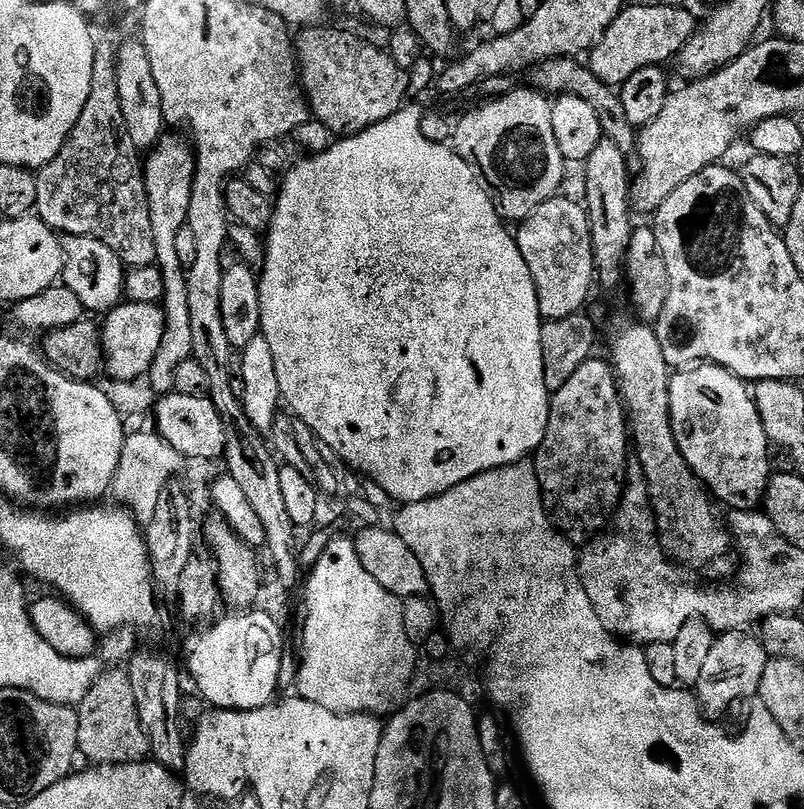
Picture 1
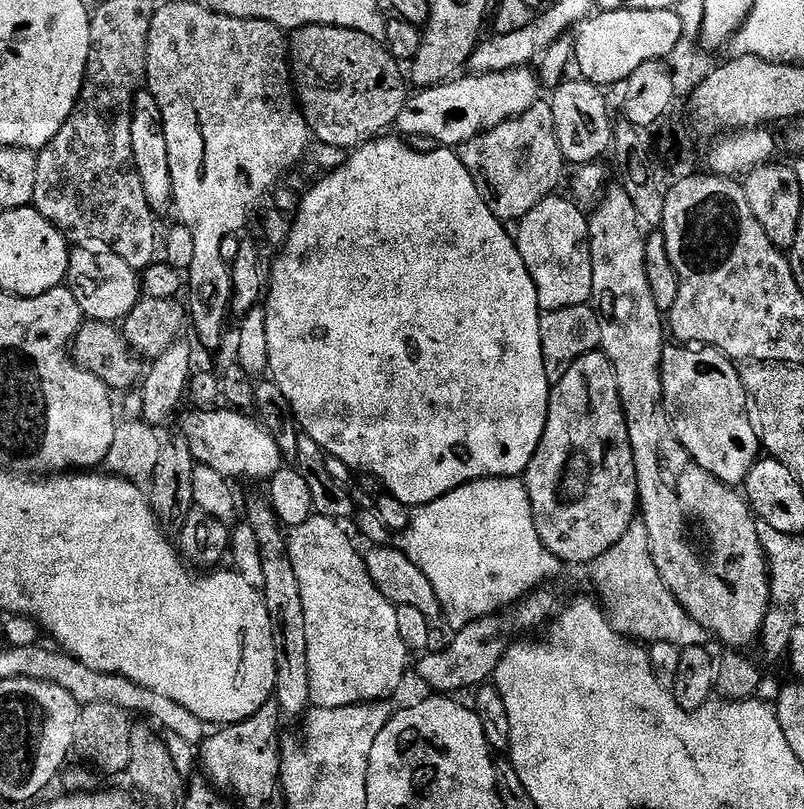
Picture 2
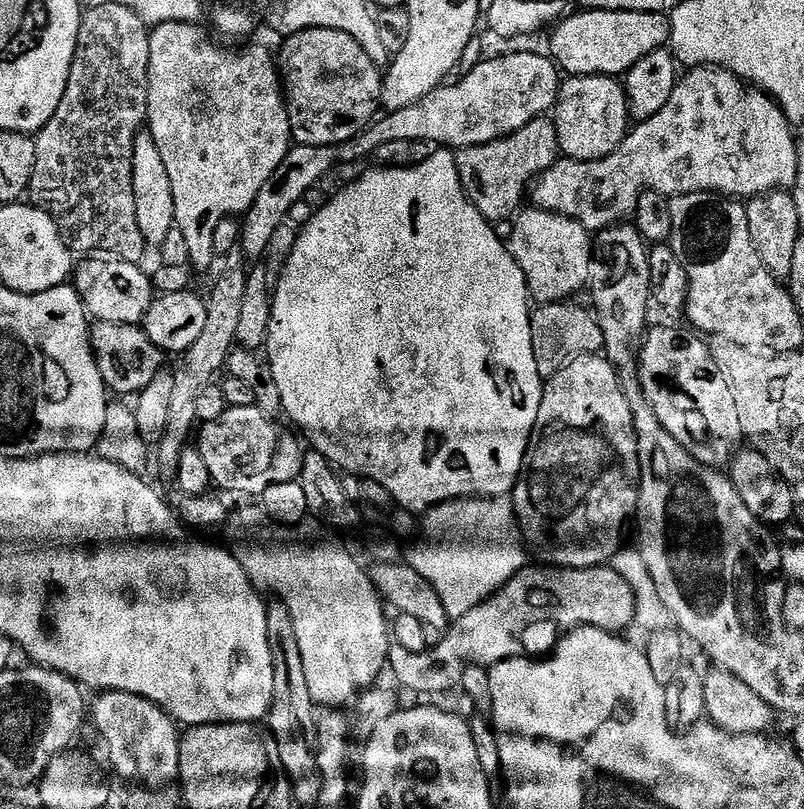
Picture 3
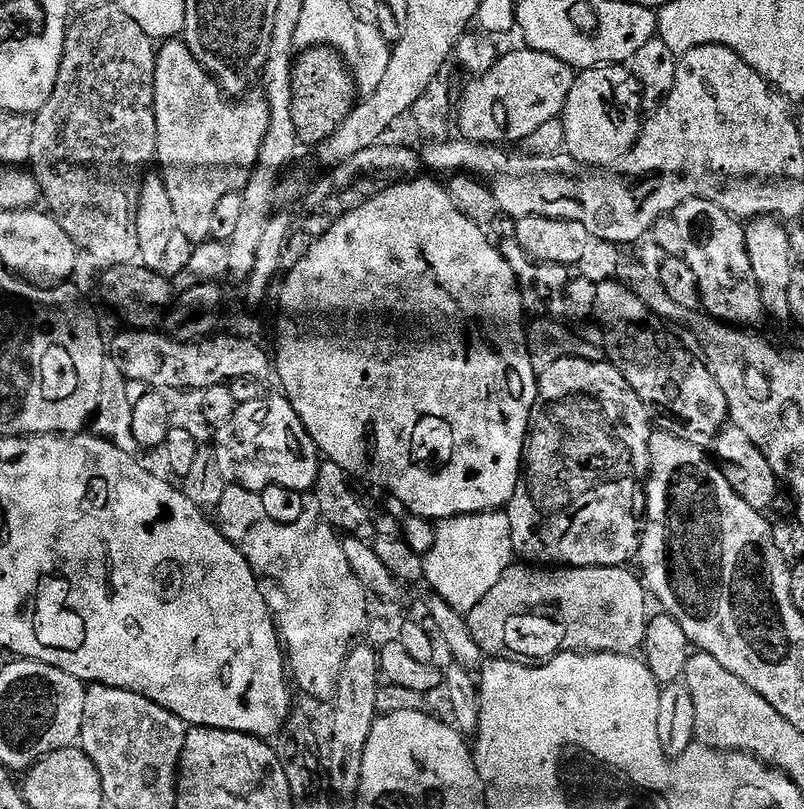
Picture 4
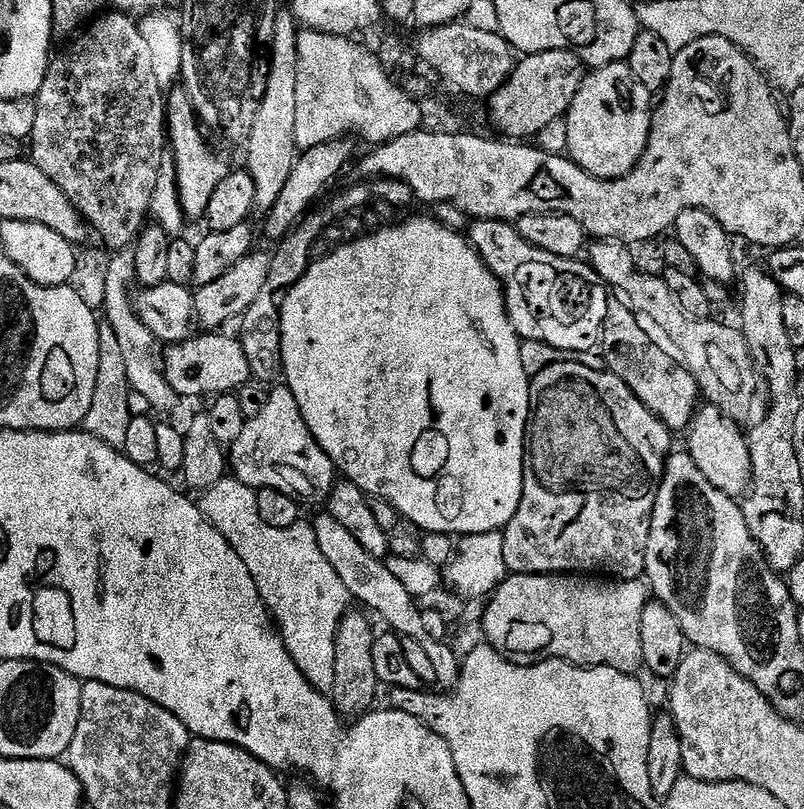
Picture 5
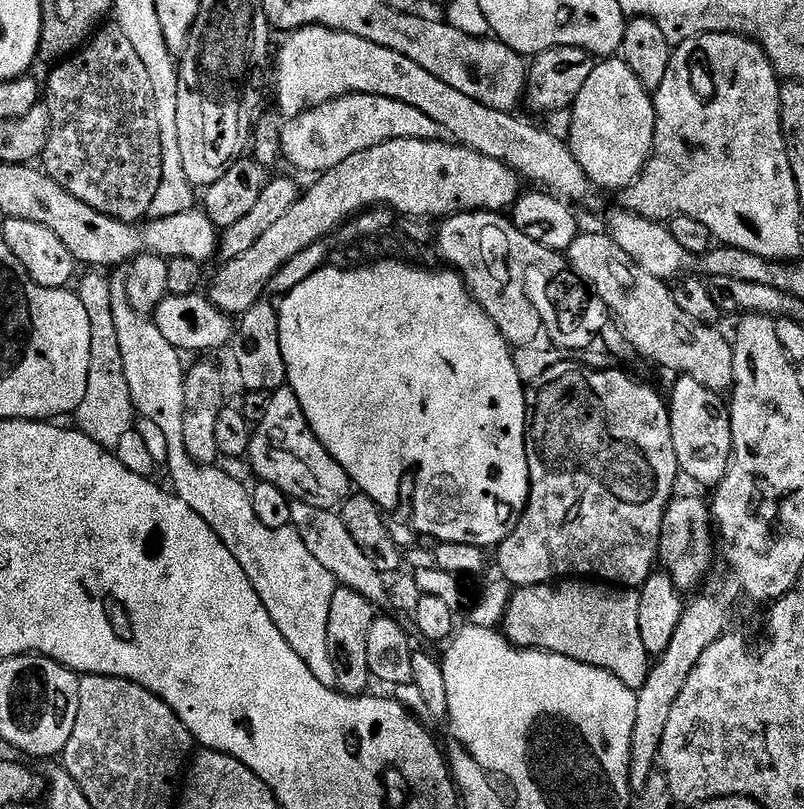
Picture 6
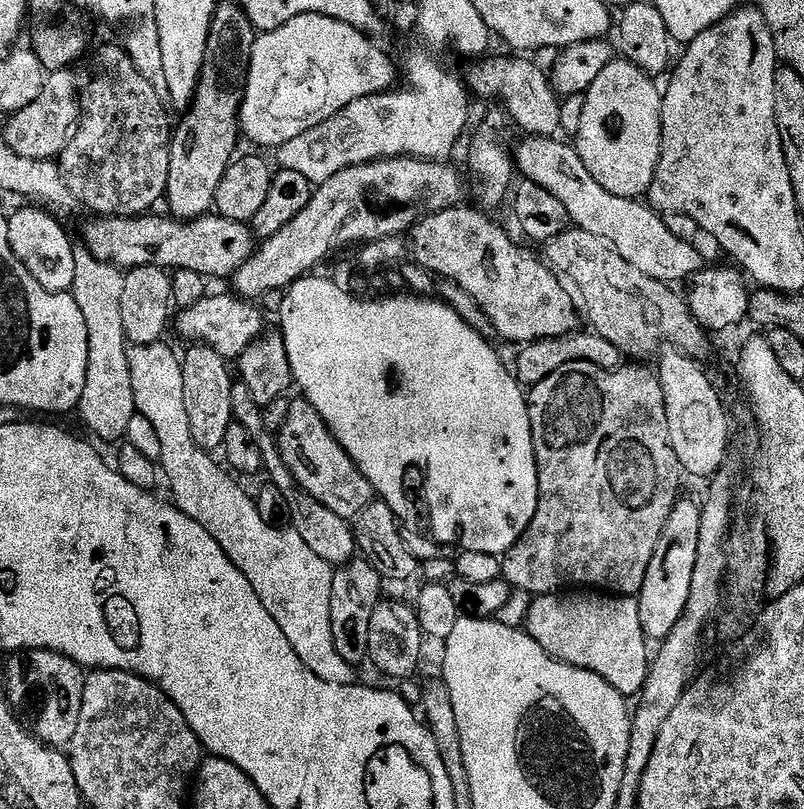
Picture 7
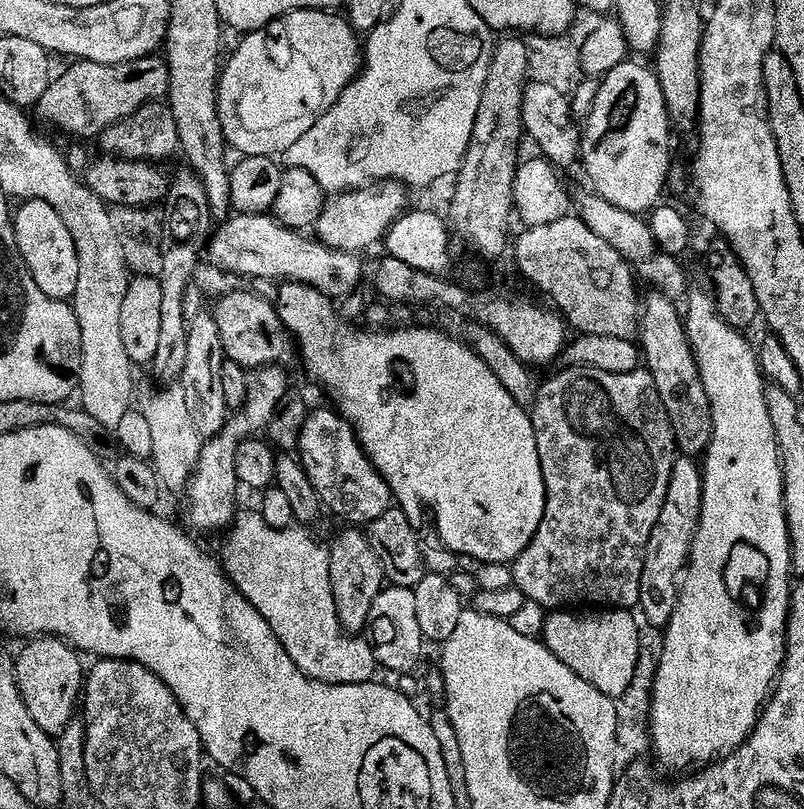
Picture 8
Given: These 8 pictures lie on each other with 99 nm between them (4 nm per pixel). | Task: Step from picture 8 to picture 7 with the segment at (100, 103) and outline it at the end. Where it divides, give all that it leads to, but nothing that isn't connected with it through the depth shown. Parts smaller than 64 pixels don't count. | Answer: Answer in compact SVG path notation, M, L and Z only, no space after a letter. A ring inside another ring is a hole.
M75 71L54 72L45 79L44 93L38 102L30 102L26 110L11 113L7 121L6 140L16 154L35 160L56 160L70 146L80 128L82 87Z

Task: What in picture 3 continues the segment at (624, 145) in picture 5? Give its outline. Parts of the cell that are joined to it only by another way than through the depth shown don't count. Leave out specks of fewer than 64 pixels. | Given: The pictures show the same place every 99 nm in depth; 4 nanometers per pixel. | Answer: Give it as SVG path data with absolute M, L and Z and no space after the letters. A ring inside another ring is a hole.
M573 76L560 86L554 123L561 153L569 160L603 160L630 131L628 94L615 76Z

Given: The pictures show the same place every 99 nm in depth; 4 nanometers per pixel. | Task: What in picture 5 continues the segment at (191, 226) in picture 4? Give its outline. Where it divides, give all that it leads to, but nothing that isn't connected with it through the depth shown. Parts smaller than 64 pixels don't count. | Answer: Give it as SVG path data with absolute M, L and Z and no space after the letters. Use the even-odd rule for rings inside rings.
M173 91L166 100L166 140L170 145L171 155L176 160L178 198L181 199L181 208L189 221L200 222L204 220L206 206L210 206L210 198L214 190L218 190L218 182L222 182L222 178L228 176L230 165L218 153L212 152L211 146L200 137L202 125L187 92L176 91Z

